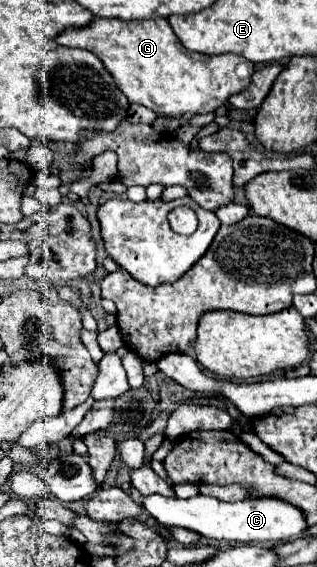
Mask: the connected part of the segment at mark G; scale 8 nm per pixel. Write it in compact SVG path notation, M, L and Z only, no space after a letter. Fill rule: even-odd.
M97 19L87 27L63 31L57 43L95 53L131 103L153 109L161 117L215 113L221 105L229 105L231 95L245 91L255 73L255 65L241 55L201 55L183 49L167 19Z

